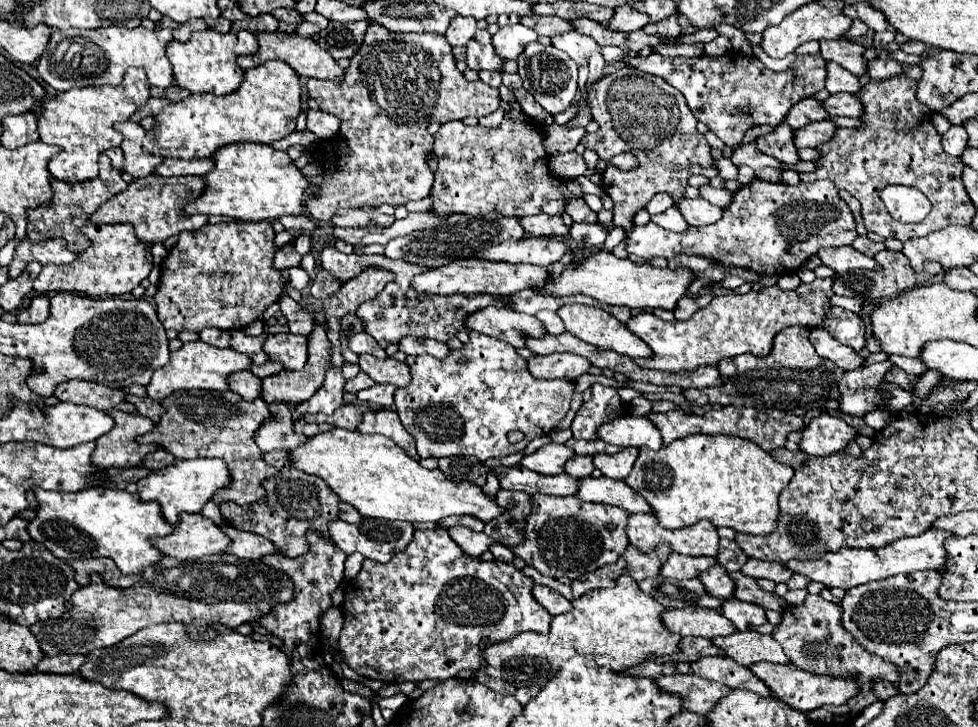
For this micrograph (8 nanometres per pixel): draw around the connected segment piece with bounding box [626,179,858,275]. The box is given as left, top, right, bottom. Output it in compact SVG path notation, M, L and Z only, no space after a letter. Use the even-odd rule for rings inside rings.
M752 179L748 185L742 185L734 195L730 205L722 209L722 219L718 223L706 225L706 227L694 227L690 225L684 233L674 233L668 229L662 229L656 223L646 225L634 225L634 229L628 235L626 251L630 255L642 257L642 259L674 259L680 253L686 255L698 255L704 259L710 259L712 263L718 263L720 267L742 267L750 269L758 275L788 275L792 271L802 269L802 265L818 253L820 247L826 247L826 235L824 233L844 233L844 245L850 245L856 239L856 223L850 213L850 207L838 197L838 187L830 179L820 179L814 183L798 183L798 185L786 185L786 183L770 183L762 179Z

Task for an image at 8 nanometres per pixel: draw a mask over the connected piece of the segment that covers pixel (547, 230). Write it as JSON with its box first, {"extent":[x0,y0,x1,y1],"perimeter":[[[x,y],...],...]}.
{"extent":[518,215,568,237],"perimeter":[[[534,215],[534,217],[520,217],[518,223],[524,227],[524,231],[532,237],[550,237],[550,235],[568,235],[568,227],[564,225],[562,217],[550,217],[550,215]]]}

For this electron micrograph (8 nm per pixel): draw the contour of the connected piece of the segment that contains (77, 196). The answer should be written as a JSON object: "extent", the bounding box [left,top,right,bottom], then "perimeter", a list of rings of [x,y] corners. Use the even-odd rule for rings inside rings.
{"extent":[26,157,126,251],"perimeter":[[[106,157],[100,159],[100,175],[92,181],[84,181],[84,183],[78,183],[78,185],[66,185],[66,183],[54,179],[52,181],[54,197],[50,199],[50,203],[46,203],[38,209],[26,211],[30,241],[38,243],[38,241],[44,241],[44,239],[62,237],[62,239],[66,239],[66,243],[72,251],[82,251],[88,245],[88,239],[80,233],[80,227],[88,221],[88,217],[102,203],[106,203],[110,197],[114,197],[116,193],[120,193],[124,189],[126,189],[126,181],[120,177],[120,171],[110,165],[110,161]]]}

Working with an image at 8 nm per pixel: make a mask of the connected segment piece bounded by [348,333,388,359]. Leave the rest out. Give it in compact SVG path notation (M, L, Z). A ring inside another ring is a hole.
M354 333L354 335L348 339L348 347L350 347L350 351L354 351L356 355L360 355L360 353L370 353L370 355L380 357L380 359L388 357L386 351L384 351L368 333Z

